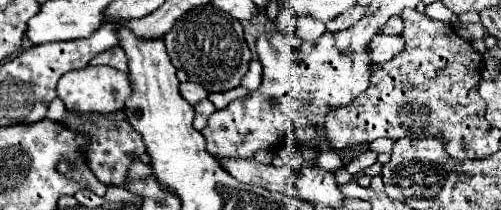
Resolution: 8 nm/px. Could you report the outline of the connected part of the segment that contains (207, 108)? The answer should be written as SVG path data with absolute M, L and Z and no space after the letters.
M206 99L206 101L200 101L200 105L194 105L194 113L196 113L196 119L194 119L194 127L198 131L204 129L204 123L208 121L208 117L216 111L216 107Z

